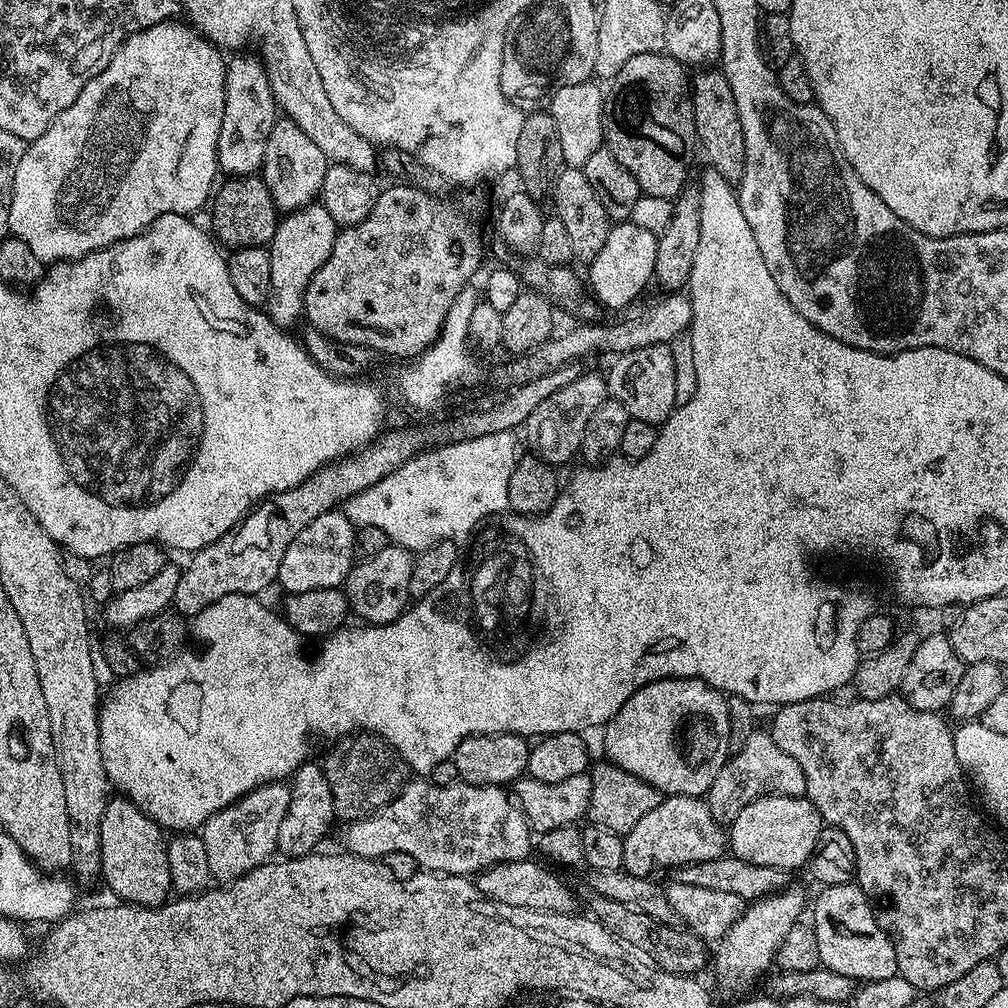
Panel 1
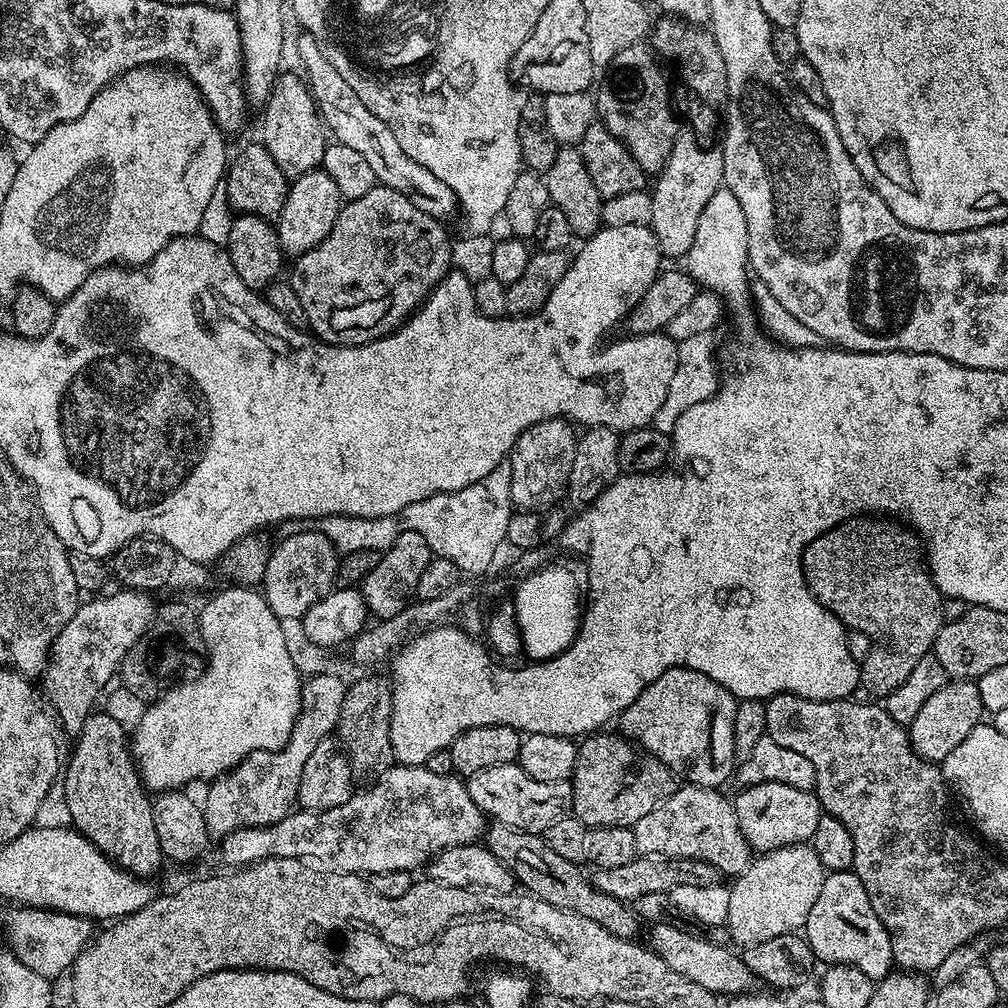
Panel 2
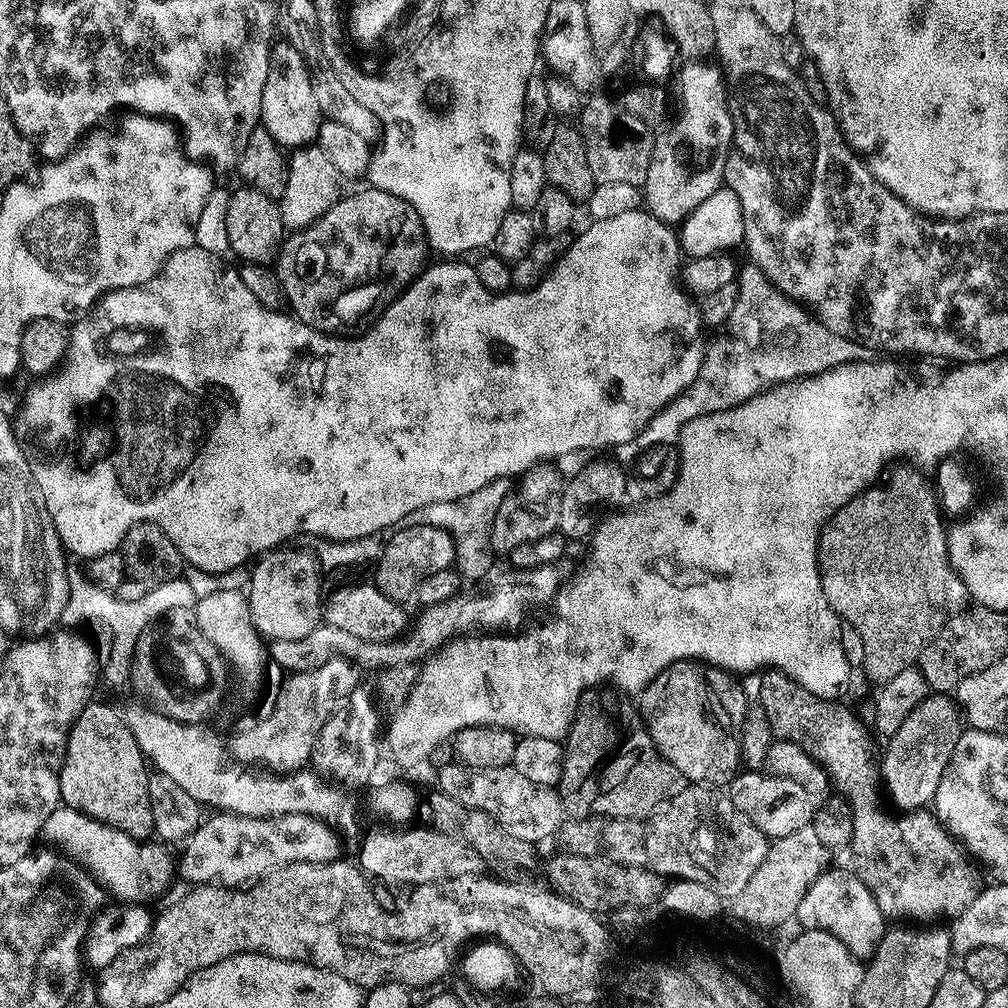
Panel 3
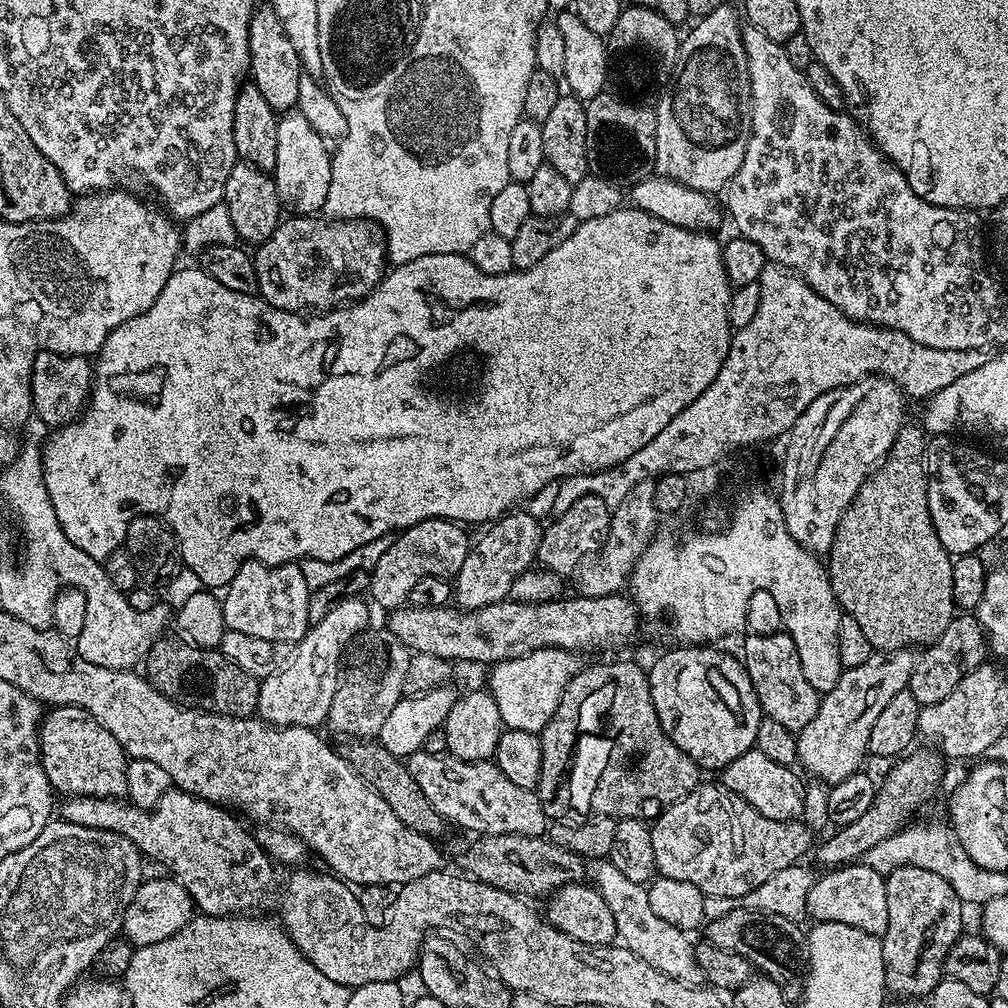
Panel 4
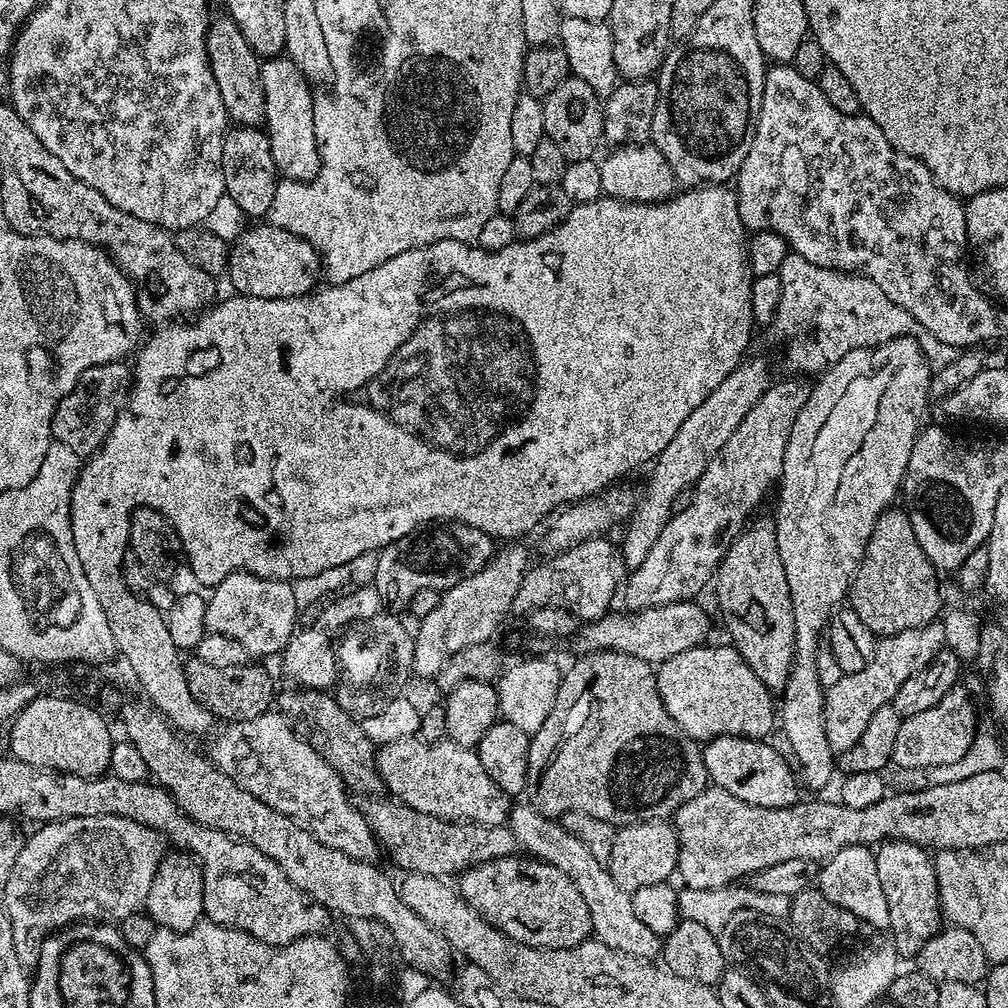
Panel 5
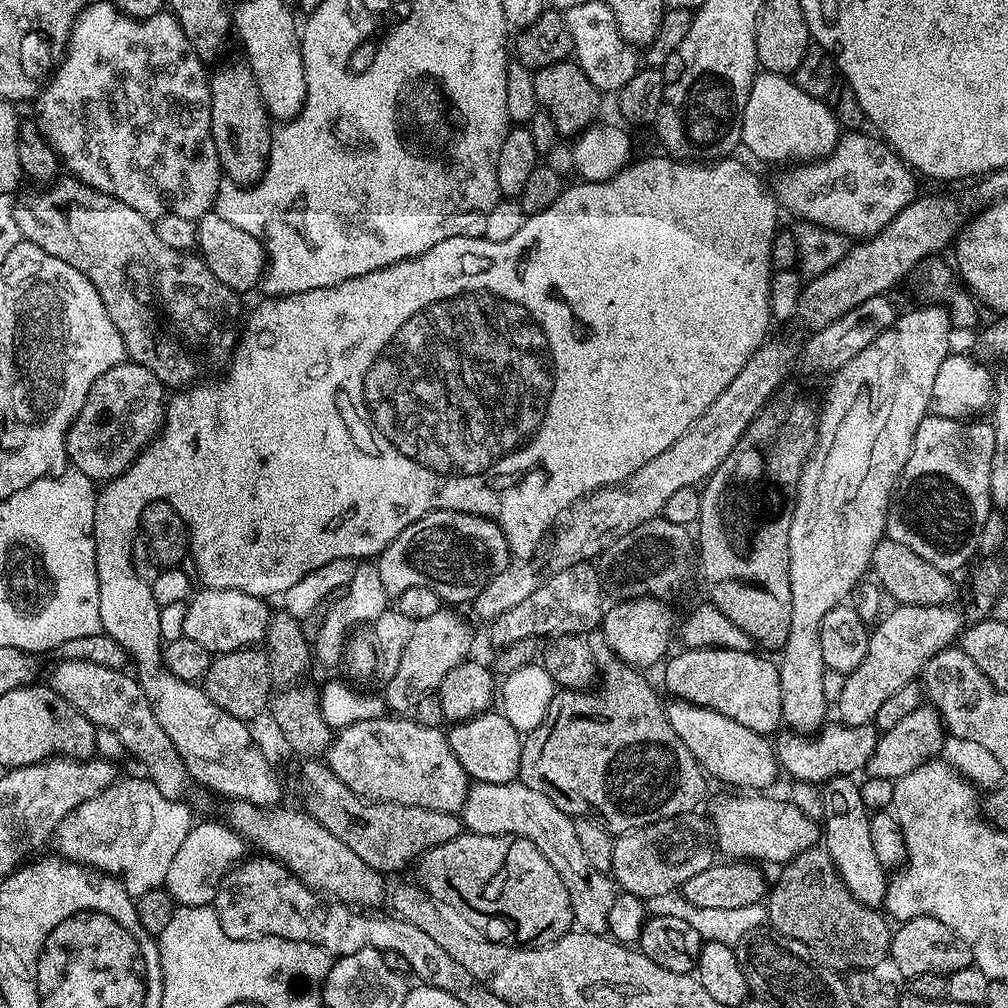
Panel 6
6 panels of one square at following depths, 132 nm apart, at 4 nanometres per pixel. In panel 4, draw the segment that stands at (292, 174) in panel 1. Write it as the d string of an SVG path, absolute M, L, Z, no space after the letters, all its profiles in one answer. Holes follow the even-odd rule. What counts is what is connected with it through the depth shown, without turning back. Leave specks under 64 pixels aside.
M269 6L257 7L250 18L250 54L250 80L262 90L262 98L266 98L278 114L293 111L298 102L298 82L302 75L300 55L294 50L294 42L290 42L282 22L278 22L278 14Z

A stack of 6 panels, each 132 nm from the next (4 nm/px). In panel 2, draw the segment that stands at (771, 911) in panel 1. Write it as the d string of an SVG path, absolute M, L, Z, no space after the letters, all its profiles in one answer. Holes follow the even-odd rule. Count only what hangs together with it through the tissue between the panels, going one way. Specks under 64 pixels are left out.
M811 843L791 844L773 852L757 855L746 871L730 884L730 914L726 931L732 935L731 943L747 946L778 938L778 934L799 933L822 890L826 870L818 862Z

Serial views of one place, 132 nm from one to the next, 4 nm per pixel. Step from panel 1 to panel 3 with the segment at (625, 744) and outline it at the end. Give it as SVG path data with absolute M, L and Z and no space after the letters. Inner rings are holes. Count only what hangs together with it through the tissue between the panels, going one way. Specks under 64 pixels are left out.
M679 660L666 666L666 670L662 670L662 674L658 674L658 678L651 680L644 689L642 715L652 742L671 764L678 766L685 781L728 786L741 771L740 731L750 700L744 697L744 688L736 680L739 679L733 673L714 668L711 664L702 664L699 660Z

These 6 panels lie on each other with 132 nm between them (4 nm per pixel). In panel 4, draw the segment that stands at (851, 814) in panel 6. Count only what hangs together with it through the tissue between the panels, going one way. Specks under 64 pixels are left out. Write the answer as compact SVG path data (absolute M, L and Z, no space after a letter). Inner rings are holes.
M861 862L845 864L817 875L808 896L807 915L813 921L842 922L846 926L858 926L866 934L883 938L888 925L885 875L872 870Z

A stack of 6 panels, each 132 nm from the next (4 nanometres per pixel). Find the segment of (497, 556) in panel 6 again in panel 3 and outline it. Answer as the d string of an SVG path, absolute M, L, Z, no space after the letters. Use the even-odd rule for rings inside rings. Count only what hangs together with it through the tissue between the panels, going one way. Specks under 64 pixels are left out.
M429 524L400 526L384 541L380 559L374 564L374 569L376 568L374 583L386 598L408 602L408 599L411 601L415 597L416 588L422 582L422 578L426 578L434 570L453 567L455 562L456 547L445 528Z

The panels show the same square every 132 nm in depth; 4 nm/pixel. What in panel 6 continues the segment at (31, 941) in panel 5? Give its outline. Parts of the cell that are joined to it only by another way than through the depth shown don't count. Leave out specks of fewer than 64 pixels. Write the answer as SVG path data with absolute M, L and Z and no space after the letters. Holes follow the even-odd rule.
M147 778L117 779L115 784L111 784L94 798L82 802L82 806L78 806L70 814L66 814L66 818L62 818L54 833L55 851L65 860L82 864L97 873L119 878L129 896L141 896L150 889L163 885L166 870L170 870L170 862L174 862L174 854L178 854L182 842L186 842L186 834L190 834L194 817L184 803L183 799L166 798L166 794L162 794L162 790L158 790L158 786L154 786Z

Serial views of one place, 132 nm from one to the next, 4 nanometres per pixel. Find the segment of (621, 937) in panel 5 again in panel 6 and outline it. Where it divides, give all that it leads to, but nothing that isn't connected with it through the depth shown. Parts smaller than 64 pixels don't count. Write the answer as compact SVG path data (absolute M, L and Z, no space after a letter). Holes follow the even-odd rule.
M519 782L473 783L464 800L462 824L470 832L487 836L521 836L534 842L534 846L542 850L546 862L558 870L558 878L566 882L575 927L581 932L607 933L610 906L614 906L614 898L618 894L617 885L605 873L590 866L582 845L578 843L578 834L574 834L573 817L558 810L546 794L538 794L538 790L530 790L530 786Z

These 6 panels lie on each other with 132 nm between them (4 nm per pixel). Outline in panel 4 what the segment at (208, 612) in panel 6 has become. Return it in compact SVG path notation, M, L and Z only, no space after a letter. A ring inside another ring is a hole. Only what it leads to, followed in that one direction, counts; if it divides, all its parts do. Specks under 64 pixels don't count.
M247 560L245 564L240 565L232 581L223 589L224 627L227 630L239 630L242 634L250 634L253 638L270 638L275 644L298 642L307 634L310 627L308 619L309 591L299 563L263 564L260 560Z

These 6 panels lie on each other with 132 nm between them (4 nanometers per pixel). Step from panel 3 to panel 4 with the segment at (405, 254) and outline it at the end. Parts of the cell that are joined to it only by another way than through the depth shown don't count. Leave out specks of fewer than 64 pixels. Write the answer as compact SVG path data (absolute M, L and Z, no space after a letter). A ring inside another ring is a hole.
M292 214L281 219L274 234L255 249L254 259L258 278L256 292L261 300L287 312L319 314L341 307L345 302L363 300L375 290L386 275L386 237L377 225L367 220L333 220Z

